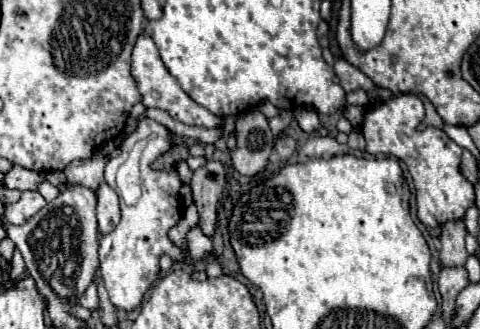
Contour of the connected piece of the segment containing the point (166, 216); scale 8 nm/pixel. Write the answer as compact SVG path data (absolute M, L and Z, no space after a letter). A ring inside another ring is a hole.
M142 118L138 130L124 140L120 156L112 158L106 164L106 170L104 170L106 184L110 188L116 188L116 170L128 158L132 146L142 138L150 138L150 140L148 140L148 144L146 144L146 148L142 152L142 160L140 160L140 178L142 178L140 202L136 202L134 206L126 206L124 202L120 202L120 208L122 208L120 224L114 228L114 232L110 232L106 236L100 236L100 276L102 276L104 286L108 290L110 302L116 308L126 310L126 312L138 308L138 304L142 302L146 290L158 278L158 272L160 272L158 260L160 260L162 254L170 254L178 262L198 262L198 260L202 260L202 258L206 258L206 256L210 256L214 252L212 238L206 236L200 230L200 226L194 226L192 230L188 230L186 248L176 246L168 238L168 230L172 226L176 226L176 222L180 222L180 218L182 218L182 210L184 210L182 196L180 196L182 182L180 182L176 170L152 170L150 168L154 158L158 158L160 154L164 154L164 152L168 152L172 148L170 130L166 126L158 124L156 120ZM150 134L154 134L156 138L150 138Z

